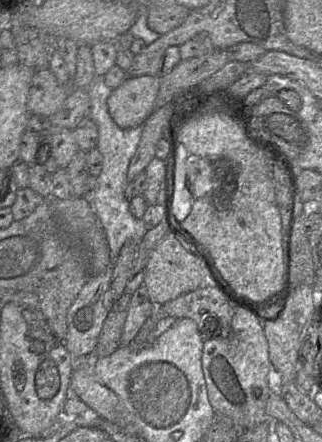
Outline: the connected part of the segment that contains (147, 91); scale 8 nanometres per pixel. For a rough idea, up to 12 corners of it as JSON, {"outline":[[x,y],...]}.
{"outline":[[127,76],[107,99],[121,129],[154,112],[158,76]]}

